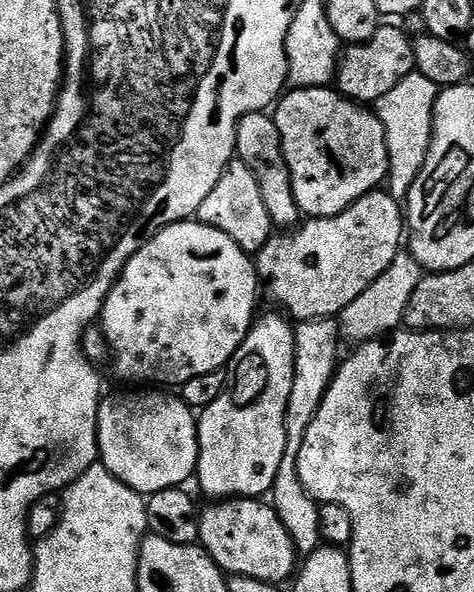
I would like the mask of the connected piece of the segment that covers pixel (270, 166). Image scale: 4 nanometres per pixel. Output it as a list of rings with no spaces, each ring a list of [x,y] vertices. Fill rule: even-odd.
[[[266,111],[242,116],[235,127],[235,150],[238,159],[243,160],[249,170],[253,170],[257,186],[261,186],[261,199],[265,201],[265,210],[269,210],[272,225],[279,230],[294,229],[300,223],[301,213],[293,198],[291,175],[283,157],[283,139],[274,119]]]

